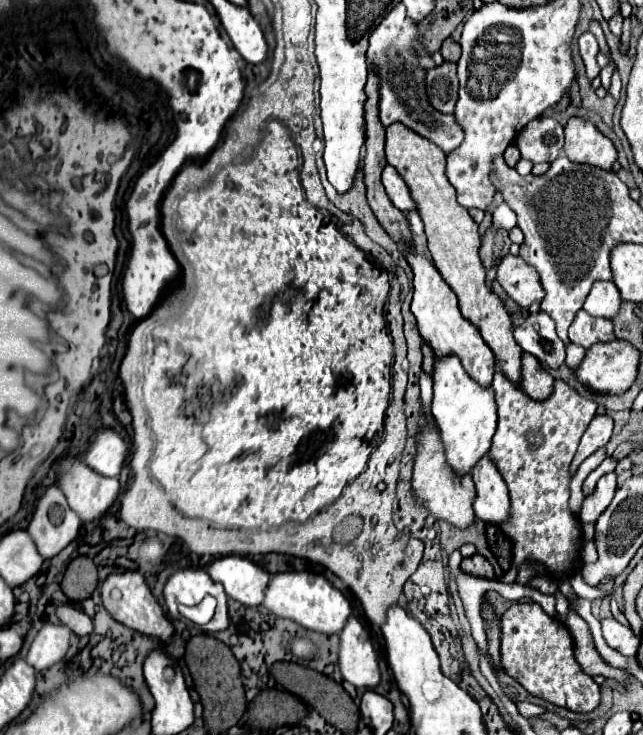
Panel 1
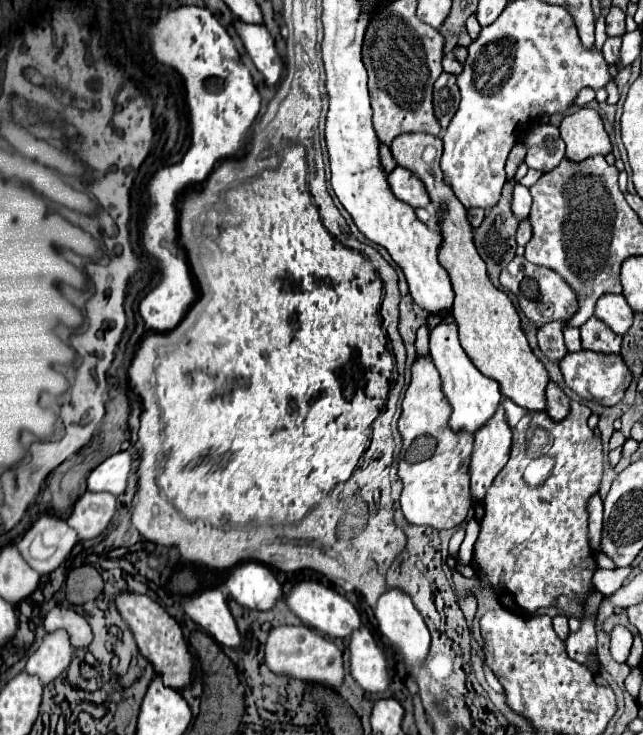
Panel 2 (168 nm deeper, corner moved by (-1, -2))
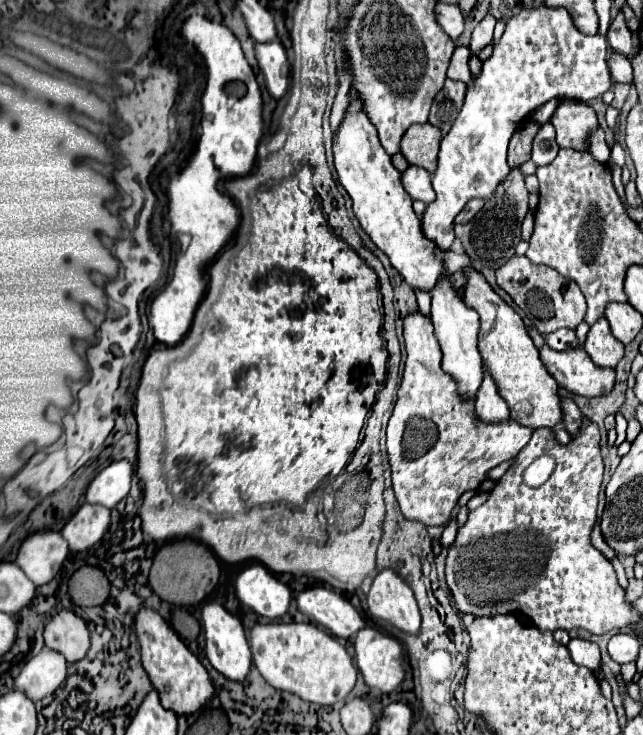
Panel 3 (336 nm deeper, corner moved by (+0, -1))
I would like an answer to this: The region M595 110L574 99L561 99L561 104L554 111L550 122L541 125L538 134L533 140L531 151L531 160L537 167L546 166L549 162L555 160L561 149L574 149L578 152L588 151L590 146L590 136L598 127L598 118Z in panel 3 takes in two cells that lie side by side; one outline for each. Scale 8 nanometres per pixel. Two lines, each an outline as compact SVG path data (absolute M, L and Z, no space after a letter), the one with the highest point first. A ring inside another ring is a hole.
M561 99L561 104L550 119L555 128L558 147L578 152L588 151L590 136L599 127L596 115L587 103Z
M546 122L541 125L538 134L533 140L531 151L531 160L537 167L546 166L549 162L555 160L561 148L556 142L556 132L553 124Z

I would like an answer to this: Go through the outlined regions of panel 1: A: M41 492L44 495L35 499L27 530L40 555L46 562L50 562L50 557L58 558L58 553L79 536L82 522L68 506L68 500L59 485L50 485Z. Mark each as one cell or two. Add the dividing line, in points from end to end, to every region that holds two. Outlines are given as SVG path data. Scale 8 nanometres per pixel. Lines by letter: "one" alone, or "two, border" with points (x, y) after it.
A: one

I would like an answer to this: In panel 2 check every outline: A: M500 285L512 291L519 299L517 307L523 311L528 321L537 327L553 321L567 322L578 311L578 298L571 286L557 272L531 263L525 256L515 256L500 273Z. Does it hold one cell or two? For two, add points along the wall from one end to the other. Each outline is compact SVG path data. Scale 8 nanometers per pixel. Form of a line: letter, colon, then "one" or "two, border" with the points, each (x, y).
A: one

